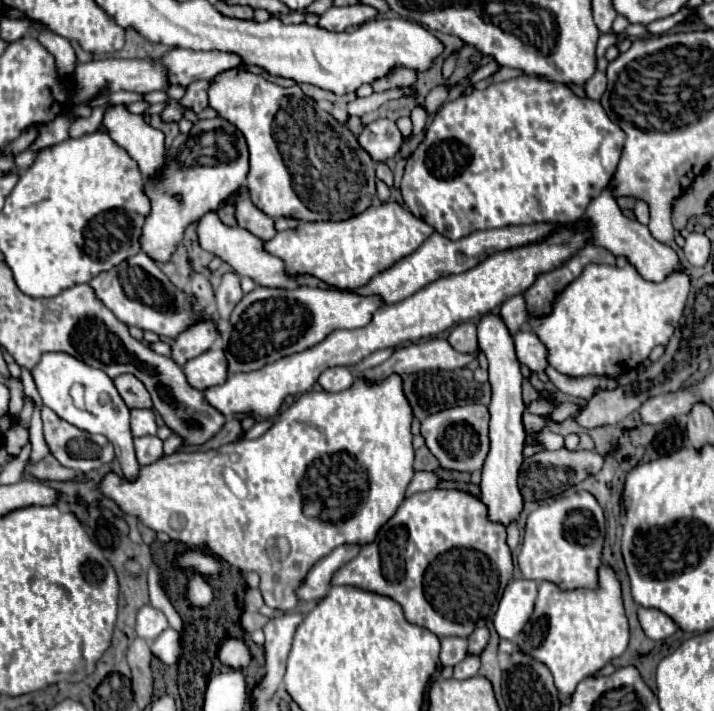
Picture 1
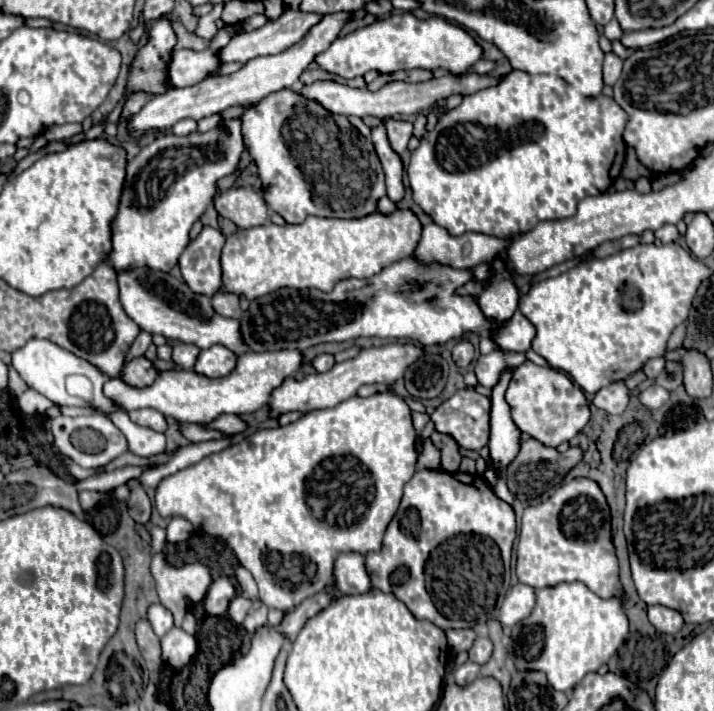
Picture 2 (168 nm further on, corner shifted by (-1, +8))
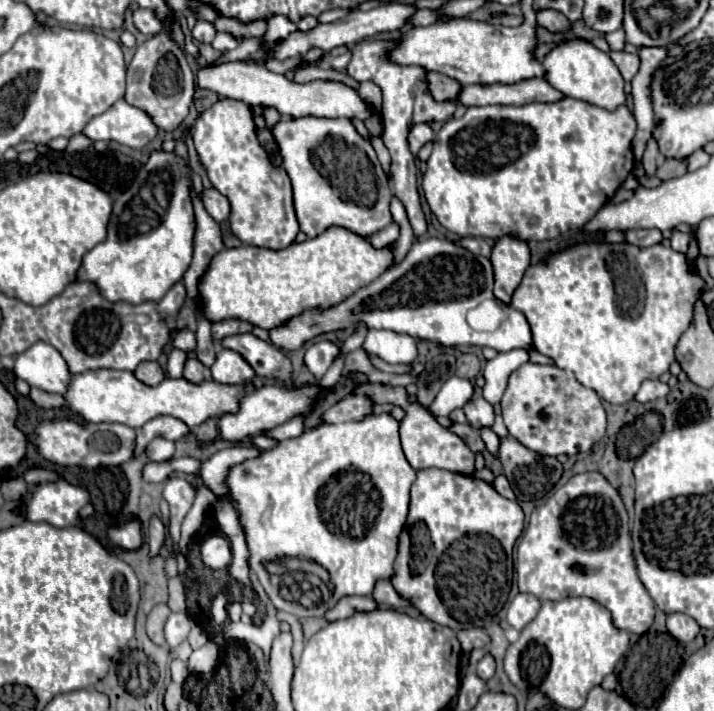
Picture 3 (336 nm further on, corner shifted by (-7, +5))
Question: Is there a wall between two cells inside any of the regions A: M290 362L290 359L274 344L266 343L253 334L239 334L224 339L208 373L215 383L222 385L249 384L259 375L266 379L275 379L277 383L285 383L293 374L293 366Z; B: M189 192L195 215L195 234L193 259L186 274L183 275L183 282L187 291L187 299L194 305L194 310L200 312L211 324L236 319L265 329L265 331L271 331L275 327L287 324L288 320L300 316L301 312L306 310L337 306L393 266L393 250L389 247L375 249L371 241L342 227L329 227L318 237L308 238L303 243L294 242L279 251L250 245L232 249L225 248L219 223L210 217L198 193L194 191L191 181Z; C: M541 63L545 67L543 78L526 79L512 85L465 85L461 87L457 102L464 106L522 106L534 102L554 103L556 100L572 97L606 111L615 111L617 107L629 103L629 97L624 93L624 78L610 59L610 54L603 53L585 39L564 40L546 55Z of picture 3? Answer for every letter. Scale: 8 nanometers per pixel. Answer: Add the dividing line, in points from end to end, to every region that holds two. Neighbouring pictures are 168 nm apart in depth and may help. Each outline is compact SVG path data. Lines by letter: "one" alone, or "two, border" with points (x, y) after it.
A: two, border (220, 347), (235, 350), (257, 375)
B: two, border (225, 248), (220, 250), (210, 260), (198, 280), (198, 299), (194, 305)
C: two, border (543, 78), (554, 87), (565, 96)

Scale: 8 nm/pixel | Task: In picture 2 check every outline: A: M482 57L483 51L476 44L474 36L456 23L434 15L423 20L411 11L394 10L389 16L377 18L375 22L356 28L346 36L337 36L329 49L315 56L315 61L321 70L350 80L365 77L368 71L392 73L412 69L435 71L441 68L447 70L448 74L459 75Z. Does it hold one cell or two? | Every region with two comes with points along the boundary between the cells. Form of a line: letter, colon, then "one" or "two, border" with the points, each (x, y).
A: one

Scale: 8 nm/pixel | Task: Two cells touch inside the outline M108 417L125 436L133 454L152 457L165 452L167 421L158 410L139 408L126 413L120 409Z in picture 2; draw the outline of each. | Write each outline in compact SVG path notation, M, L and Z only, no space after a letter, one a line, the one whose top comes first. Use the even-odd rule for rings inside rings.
M139 408L128 412L128 417L132 422L146 428L151 428L156 432L164 433L167 429L166 417L154 408Z
M122 409L111 413L108 417L125 436L128 447L133 454L152 457L165 452L167 439L164 433L138 426L130 420L128 413Z

